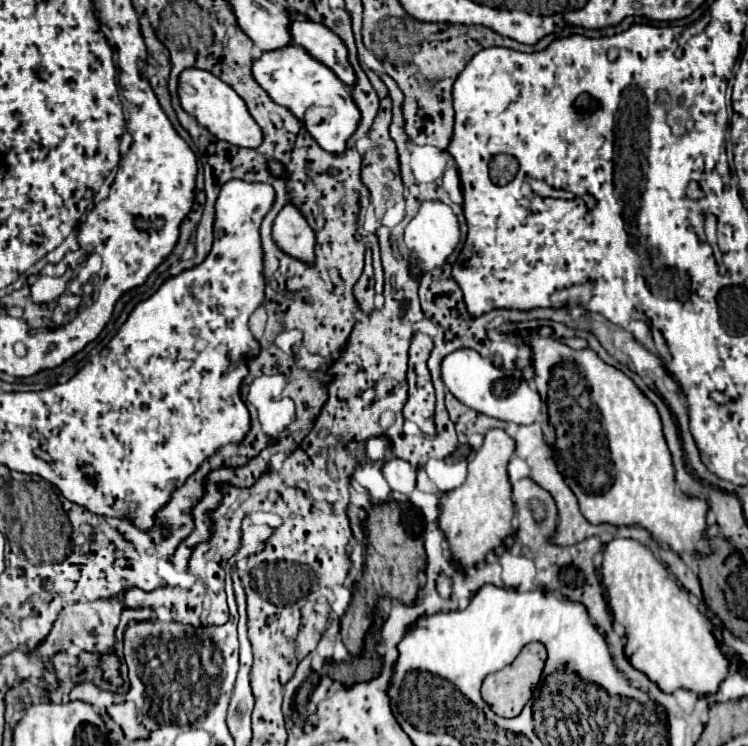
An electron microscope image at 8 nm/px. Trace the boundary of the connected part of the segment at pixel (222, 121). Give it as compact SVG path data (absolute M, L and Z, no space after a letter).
M185 69L179 76L179 101L181 107L197 119L201 127L205 127L209 133L213 133L217 139L223 139L237 147L259 147L263 141L261 127L255 123L255 119L249 115L245 101L219 77L215 77L211 71L205 69Z

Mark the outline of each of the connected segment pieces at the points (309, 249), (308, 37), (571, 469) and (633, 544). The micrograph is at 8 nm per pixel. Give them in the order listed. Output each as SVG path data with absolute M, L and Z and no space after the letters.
M287 203L275 223L273 223L273 239L279 245L281 251L287 255L311 263L315 259L313 247L315 247L315 233L307 225L307 219L303 213L299 213L297 205Z
M293 17L289 33L295 45L307 49L315 59L327 65L345 85L355 83L355 71L347 61L347 47L331 29L311 19L299 21L297 17Z
M537 327L517 331L519 339L531 347L531 359L535 369L537 391L547 405L549 421L555 427L555 457L561 475L575 493L581 513L591 523L611 525L637 525L651 533L661 545L669 545L673 551L687 551L695 555L695 543L705 533L707 501L693 501L691 497L675 489L675 471L671 451L663 437L663 425L659 411L645 393L619 369L607 365L593 349L571 349L561 343L551 327Z
M617 537L603 545L601 575L603 575L603 585L607 589L607 595L609 595L609 605L613 609L613 617L627 631L625 655L631 661L631 665L643 671L665 693L673 693L675 689L691 689L699 695L715 693L719 683L729 673L729 661L719 651L719 645L711 633L709 621L701 615L701 611L697 611L695 605L691 605L689 593L667 571L667 565L655 559L651 549L647 549L639 541Z

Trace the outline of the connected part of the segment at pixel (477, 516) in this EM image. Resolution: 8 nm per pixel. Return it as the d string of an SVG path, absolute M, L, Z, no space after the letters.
M489 429L475 459L469 463L467 479L461 487L443 493L439 501L439 527L447 537L453 557L463 567L473 567L485 559L495 545L513 535L511 519L515 505L511 499L511 485L507 479L507 463L513 455L515 441L503 429Z

